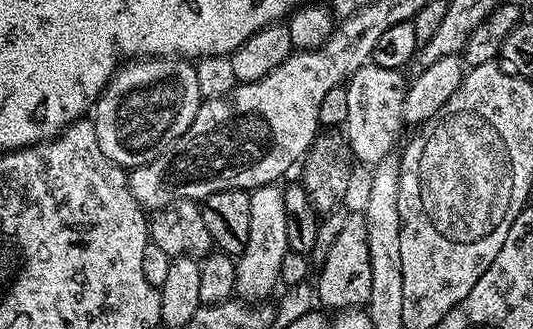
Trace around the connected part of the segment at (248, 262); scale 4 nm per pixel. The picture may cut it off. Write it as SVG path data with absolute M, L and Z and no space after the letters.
M269 183L263 187L256 187L250 192L252 201L252 221L248 225L248 245L237 256L235 292L246 301L262 301L266 294L280 283L280 265L284 262L284 253L290 250L288 241L288 195L281 191L278 183Z

